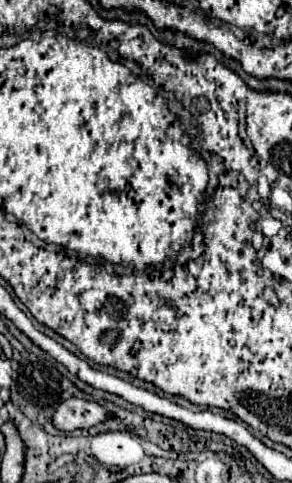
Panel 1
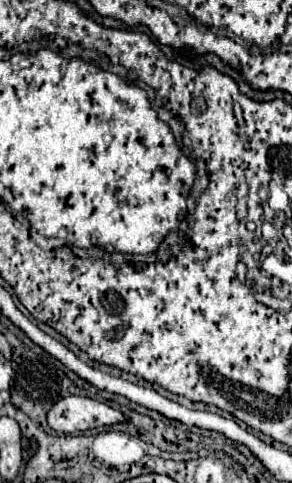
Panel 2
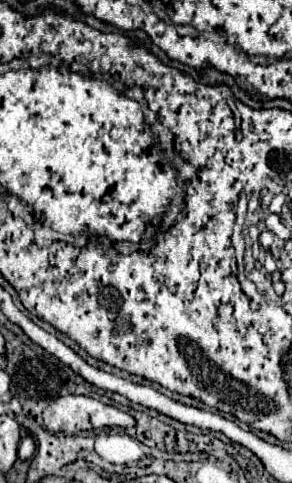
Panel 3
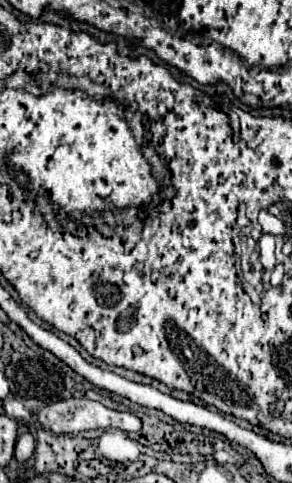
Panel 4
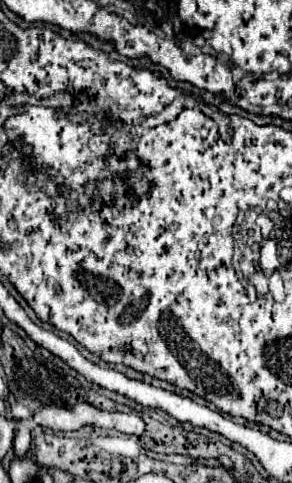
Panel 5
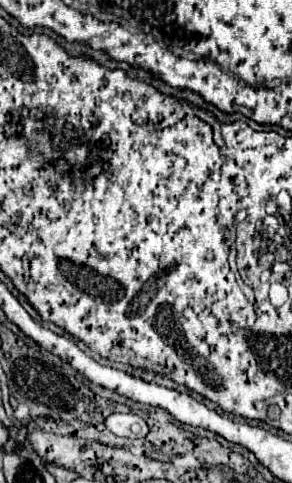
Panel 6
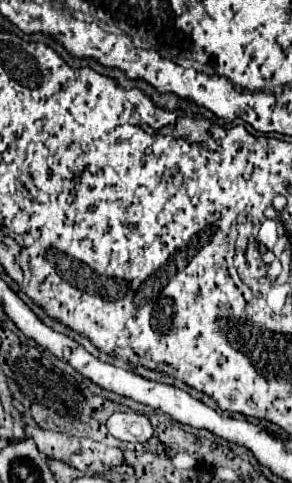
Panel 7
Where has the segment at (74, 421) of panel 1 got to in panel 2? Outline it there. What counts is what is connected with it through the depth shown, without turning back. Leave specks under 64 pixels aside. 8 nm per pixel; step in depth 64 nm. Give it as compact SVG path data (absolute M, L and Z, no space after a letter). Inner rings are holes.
M84 396L62 398L48 412L48 424L56 432L64 432L64 434L72 434L78 430L84 432L90 428L118 424L124 420L126 418L118 410L114 410L108 404L102 404L98 400L84 398Z

